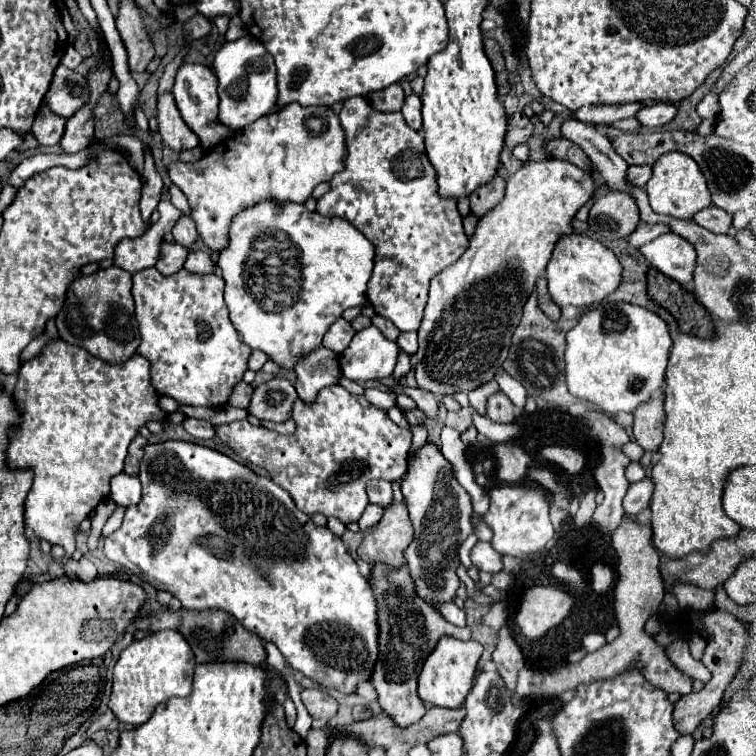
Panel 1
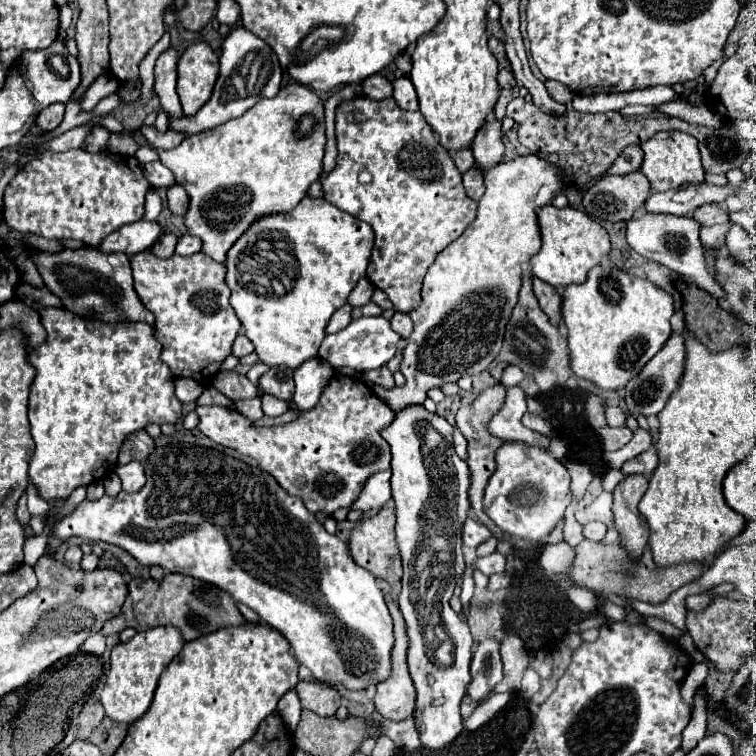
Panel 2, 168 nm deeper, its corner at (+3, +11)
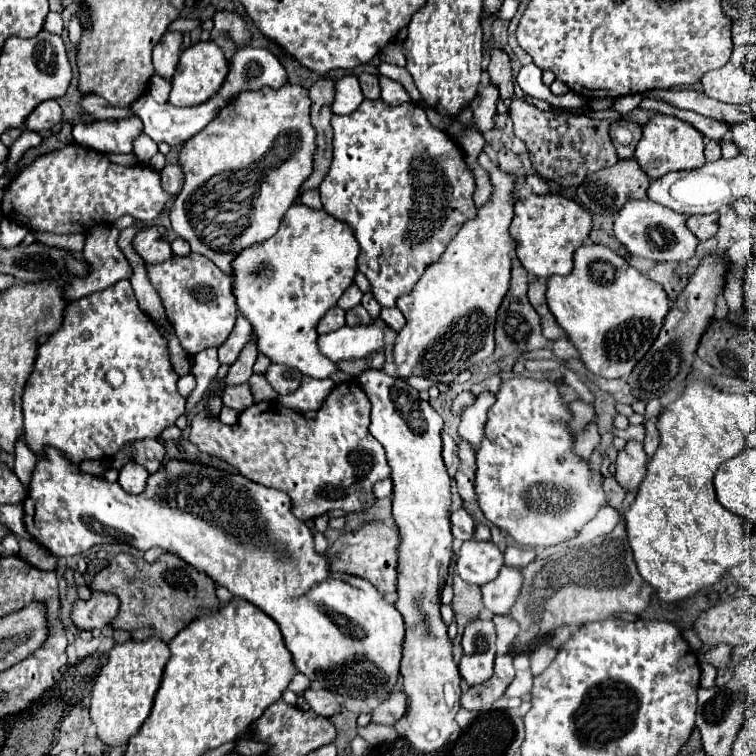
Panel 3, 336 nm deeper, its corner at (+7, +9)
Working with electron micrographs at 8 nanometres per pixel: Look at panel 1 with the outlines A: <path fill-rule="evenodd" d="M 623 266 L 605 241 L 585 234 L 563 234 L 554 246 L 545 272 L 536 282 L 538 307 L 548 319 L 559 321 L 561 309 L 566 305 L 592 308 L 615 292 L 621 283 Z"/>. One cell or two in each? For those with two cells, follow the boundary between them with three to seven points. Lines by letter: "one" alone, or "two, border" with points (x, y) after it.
A: two, border (543, 274), (549, 297), (559, 308)

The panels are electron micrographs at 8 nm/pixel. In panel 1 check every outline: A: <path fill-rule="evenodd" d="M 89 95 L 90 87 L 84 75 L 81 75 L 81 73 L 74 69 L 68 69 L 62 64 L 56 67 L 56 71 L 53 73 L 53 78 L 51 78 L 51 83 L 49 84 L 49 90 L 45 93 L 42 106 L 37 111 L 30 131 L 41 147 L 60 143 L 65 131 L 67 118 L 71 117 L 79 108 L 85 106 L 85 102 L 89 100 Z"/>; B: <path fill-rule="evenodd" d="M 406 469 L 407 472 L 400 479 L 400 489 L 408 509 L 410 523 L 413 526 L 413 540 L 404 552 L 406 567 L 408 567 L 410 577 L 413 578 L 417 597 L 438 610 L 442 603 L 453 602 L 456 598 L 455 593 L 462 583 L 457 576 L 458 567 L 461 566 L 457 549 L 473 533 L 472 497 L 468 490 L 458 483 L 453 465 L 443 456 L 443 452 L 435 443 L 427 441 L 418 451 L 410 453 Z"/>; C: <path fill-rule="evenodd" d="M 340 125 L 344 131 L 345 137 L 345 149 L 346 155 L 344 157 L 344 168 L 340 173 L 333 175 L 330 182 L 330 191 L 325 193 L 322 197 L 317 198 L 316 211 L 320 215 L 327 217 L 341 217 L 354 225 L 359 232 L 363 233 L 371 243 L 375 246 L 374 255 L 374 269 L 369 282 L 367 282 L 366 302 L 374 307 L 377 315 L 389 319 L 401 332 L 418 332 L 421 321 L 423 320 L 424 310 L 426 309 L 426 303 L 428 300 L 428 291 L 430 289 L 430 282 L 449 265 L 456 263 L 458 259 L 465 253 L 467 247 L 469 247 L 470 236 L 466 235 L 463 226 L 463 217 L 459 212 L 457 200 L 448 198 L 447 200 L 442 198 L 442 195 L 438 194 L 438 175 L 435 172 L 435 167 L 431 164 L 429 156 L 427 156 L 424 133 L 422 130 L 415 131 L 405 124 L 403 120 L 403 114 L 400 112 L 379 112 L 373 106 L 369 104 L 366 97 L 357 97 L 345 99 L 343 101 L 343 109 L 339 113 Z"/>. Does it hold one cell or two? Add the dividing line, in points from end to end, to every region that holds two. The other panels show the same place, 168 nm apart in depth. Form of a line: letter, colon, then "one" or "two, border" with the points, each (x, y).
A: two, border (42, 106), (54, 112), (66, 118)
B: one
C: one

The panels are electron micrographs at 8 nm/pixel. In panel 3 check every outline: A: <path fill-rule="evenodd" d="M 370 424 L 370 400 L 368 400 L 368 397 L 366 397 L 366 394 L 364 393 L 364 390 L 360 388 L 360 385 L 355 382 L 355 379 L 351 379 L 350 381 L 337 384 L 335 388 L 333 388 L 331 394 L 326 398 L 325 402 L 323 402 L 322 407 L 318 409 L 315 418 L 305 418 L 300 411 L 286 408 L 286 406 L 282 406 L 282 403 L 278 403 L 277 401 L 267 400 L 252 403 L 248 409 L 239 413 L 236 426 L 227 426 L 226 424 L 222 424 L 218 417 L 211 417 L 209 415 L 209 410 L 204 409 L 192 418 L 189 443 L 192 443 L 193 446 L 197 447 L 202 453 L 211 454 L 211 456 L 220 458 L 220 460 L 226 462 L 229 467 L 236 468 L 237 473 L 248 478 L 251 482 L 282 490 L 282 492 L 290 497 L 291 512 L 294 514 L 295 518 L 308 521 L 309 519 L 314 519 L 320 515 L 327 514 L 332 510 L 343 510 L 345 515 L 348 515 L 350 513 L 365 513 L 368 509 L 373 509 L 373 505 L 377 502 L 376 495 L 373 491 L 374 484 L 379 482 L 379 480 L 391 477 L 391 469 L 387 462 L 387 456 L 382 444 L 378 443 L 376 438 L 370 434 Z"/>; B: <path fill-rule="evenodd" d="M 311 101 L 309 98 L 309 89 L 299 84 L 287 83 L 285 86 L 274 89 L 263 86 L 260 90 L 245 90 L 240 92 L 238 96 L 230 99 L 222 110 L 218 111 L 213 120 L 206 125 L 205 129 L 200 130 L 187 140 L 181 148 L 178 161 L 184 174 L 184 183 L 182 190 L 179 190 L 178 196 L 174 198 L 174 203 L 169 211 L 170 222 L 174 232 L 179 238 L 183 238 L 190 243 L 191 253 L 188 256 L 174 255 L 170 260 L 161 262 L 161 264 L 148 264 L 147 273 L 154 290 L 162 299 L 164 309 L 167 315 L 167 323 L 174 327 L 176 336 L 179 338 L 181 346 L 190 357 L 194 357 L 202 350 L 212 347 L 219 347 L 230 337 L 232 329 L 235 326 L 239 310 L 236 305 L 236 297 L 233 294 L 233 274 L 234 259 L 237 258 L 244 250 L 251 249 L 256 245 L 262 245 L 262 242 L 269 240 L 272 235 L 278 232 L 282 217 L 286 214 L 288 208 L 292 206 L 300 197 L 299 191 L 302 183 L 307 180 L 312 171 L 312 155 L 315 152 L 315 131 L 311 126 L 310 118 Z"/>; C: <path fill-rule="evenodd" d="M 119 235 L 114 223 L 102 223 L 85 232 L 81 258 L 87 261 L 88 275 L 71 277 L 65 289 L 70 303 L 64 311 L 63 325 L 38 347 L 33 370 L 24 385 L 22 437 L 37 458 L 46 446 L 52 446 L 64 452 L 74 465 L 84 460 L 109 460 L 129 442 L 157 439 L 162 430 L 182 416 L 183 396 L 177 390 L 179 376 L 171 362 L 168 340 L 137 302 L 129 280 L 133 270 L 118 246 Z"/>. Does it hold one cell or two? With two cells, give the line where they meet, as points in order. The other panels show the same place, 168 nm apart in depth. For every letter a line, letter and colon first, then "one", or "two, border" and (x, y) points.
A: one
B: two, border (191, 252), (202, 253), (232, 277)
C: two, border (128, 279), (122, 278), (101, 290), (93, 291), (70, 302)

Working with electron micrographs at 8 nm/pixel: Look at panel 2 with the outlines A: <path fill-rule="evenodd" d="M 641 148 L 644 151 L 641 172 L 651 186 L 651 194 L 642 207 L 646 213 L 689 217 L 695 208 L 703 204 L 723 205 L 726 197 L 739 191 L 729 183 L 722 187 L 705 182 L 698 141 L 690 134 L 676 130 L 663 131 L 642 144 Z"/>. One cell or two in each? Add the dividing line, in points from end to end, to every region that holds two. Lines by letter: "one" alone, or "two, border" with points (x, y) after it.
A: two, border (704, 182), (690, 183), (676, 190), (653, 191), (651, 193)

